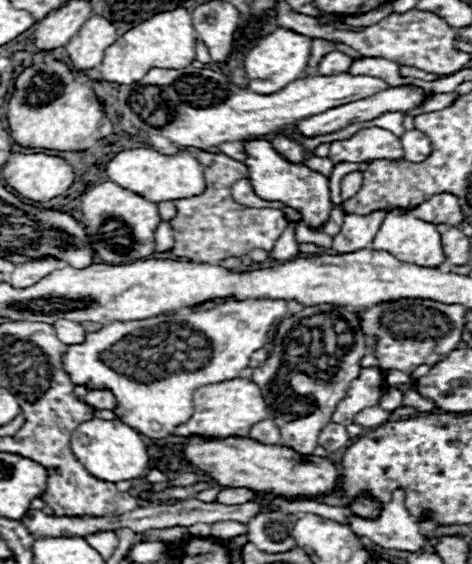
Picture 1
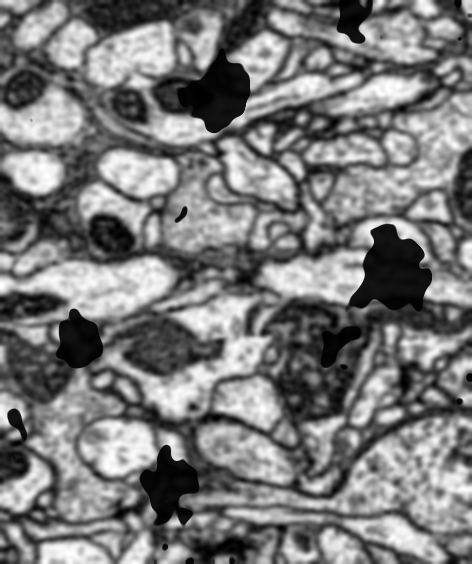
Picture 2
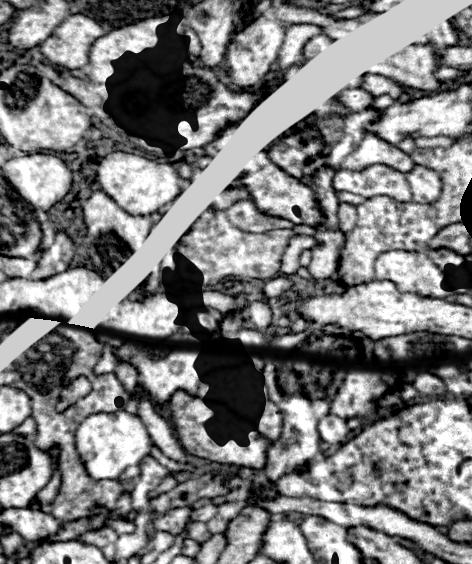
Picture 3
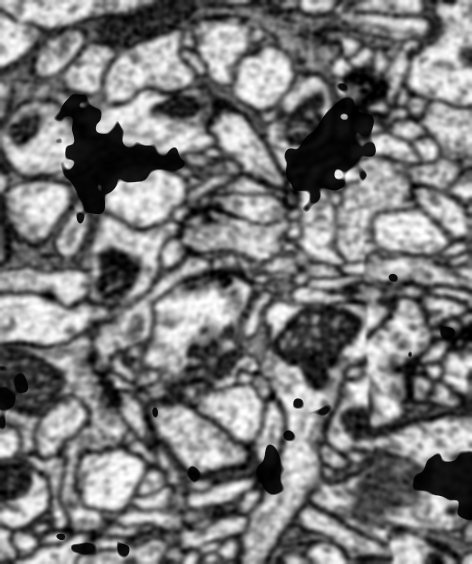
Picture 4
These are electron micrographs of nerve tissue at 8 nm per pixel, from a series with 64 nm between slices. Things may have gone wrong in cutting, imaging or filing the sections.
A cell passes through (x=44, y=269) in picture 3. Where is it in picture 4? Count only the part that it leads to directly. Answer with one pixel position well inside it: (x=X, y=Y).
(x=73, y=236)

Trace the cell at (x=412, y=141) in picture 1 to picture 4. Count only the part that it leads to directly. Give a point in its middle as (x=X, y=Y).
(x=428, y=149)

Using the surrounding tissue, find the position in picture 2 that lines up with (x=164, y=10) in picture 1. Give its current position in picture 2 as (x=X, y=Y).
(x=148, y=17)

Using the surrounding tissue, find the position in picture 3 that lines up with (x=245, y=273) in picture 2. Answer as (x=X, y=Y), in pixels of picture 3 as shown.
(x=267, y=302)

